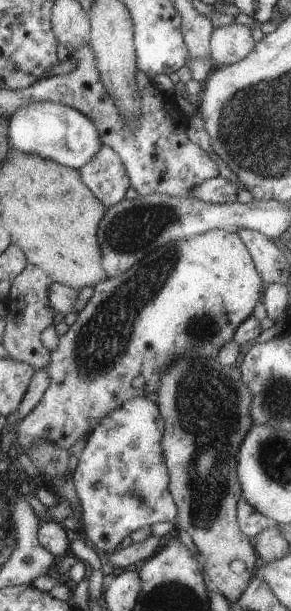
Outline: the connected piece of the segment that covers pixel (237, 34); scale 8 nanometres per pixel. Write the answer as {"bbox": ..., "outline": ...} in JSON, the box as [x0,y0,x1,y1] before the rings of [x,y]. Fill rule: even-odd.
{"bbox":[211,24,255,66],"outline":[[[243,24],[214,28],[211,35],[212,61],[218,66],[235,64],[249,55],[255,43],[250,28]]]}

